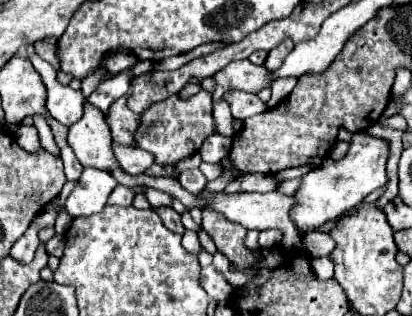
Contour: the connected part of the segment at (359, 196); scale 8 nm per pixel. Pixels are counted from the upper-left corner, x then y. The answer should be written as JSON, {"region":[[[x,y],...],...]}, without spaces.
{"region":[[[356,132],[350,140],[350,148],[342,160],[324,158],[320,168],[302,176],[302,186],[296,192],[296,208],[292,208],[292,222],[300,230],[312,230],[328,220],[338,218],[344,210],[360,204],[370,192],[382,188],[388,182],[386,162],[390,156],[390,144],[386,140],[372,138],[366,132]]]}

